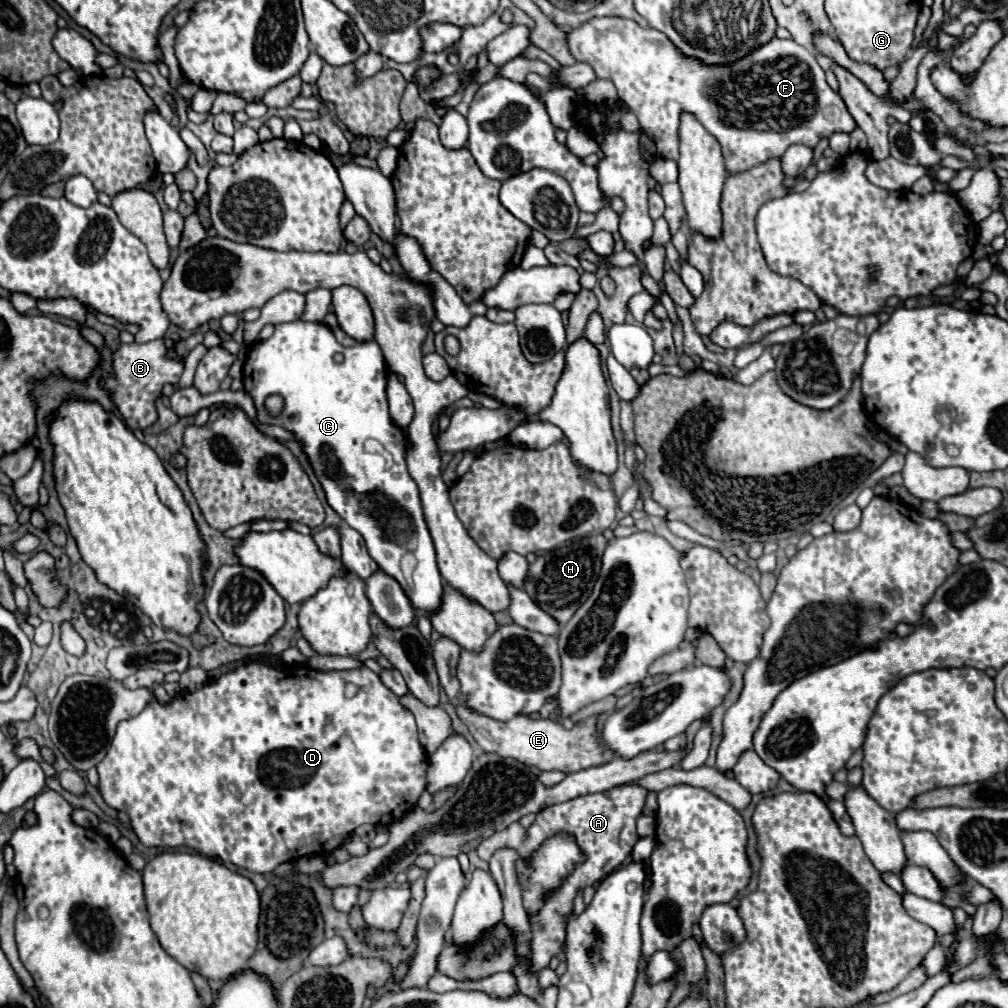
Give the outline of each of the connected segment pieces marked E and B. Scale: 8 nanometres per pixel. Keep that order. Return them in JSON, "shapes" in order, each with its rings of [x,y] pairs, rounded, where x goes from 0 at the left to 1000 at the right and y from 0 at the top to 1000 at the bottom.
{"shapes":[[[[452,694],[452,708],[456,714],[464,720],[470,734],[478,740],[480,746],[490,746],[494,750],[516,754],[522,760],[532,760],[536,764],[558,764],[560,768],[573,766],[577,762],[595,760],[603,756],[609,748],[601,744],[597,738],[593,738],[591,732],[591,714],[583,712],[581,716],[571,718],[567,724],[562,724],[558,718],[550,714],[540,712],[526,712],[520,708],[510,710],[504,716],[486,714],[486,710],[478,710],[476,706],[470,706],[468,702],[462,702],[462,694]]],[[[151,337],[145,341],[135,341],[135,339],[121,341],[113,351],[113,367],[115,367],[115,373],[103,377],[103,383],[111,389],[117,407],[125,415],[125,421],[131,427],[143,427],[155,417],[153,397],[159,393],[161,383],[165,379],[175,381],[183,363],[171,361],[171,357],[165,355],[163,337]]]]}

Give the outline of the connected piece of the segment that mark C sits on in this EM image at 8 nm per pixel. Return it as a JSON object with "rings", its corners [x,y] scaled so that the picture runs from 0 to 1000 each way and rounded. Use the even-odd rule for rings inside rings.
{"rings":[[[286,319],[272,323],[272,331],[256,341],[250,341],[244,359],[242,359],[242,383],[244,389],[250,393],[256,417],[264,421],[280,423],[302,440],[302,446],[310,458],[310,464],[321,482],[325,500],[343,516],[345,522],[355,526],[359,534],[363,536],[365,548],[371,554],[371,558],[383,567],[385,571],[391,571],[403,591],[407,593],[407,599],[411,605],[415,605],[421,611],[429,611],[435,607],[438,599],[438,571],[433,562],[433,548],[431,540],[425,528],[425,522],[419,512],[419,502],[415,494],[415,482],[407,474],[403,466],[403,433],[399,425],[395,425],[385,411],[385,399],[383,399],[383,377],[385,377],[385,363],[379,353],[379,347],[373,339],[359,339],[347,345],[341,345],[333,339],[329,327],[319,319]],[[339,349],[341,359],[333,361],[331,351]],[[270,391],[280,393],[282,407],[276,413],[270,413],[264,409],[262,397]],[[363,437],[373,437],[381,442],[381,446],[389,452],[389,460],[383,460],[381,452],[367,450],[361,446]]]}

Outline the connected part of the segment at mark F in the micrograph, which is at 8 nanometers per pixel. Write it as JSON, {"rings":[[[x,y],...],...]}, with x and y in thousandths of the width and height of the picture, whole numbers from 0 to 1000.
{"rings":[[[607,16],[587,18],[581,24],[575,24],[562,32],[562,42],[565,44],[565,54],[573,62],[585,63],[593,77],[609,81],[613,99],[631,113],[635,127],[645,135],[645,139],[649,139],[653,153],[665,159],[673,159],[673,123],[677,111],[688,111],[692,121],[714,141],[722,173],[738,171],[740,167],[748,167],[764,157],[774,157],[786,143],[808,147],[815,137],[823,137],[827,131],[843,133],[851,127],[835,95],[821,85],[810,56],[788,40],[768,38],[728,63],[696,63],[696,60],[677,56],[659,32],[637,28],[623,18]]]}

